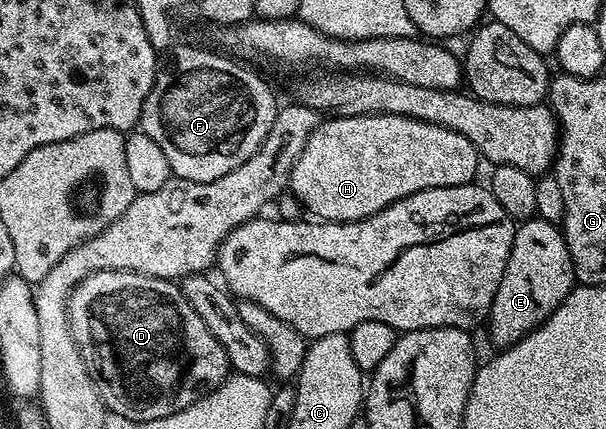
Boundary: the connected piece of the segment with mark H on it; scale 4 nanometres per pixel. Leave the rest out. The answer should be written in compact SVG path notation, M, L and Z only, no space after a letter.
M348 115L346 117L327 117L320 122L319 128L311 134L309 141L305 141L305 149L291 170L289 191L290 194L296 195L299 198L302 210L304 212L312 211L315 214L312 216L316 220L326 221L328 223L352 223L354 219L369 217L373 213L377 213L381 209L385 209L389 205L393 205L397 201L401 201L405 197L409 197L418 191L441 189L442 187L456 187L457 185L470 183L476 178L474 175L479 171L479 163L481 164L480 153L473 145L473 141L469 141L469 137L461 137L461 133L457 133L453 129L445 129L436 123L417 121L404 115Z

